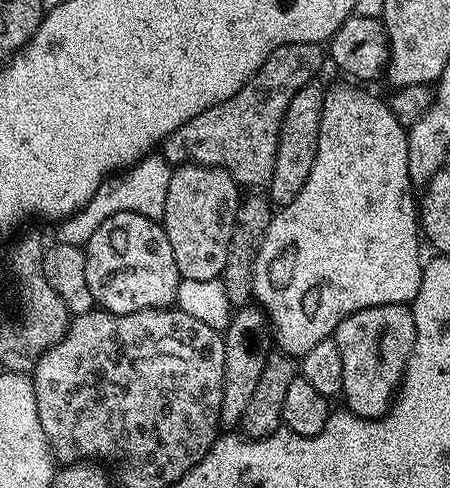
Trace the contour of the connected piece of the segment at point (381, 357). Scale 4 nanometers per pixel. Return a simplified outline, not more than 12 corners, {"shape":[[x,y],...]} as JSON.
{"shape":[[404,303],[360,309],[332,337],[345,406],[385,415],[416,341]]}

